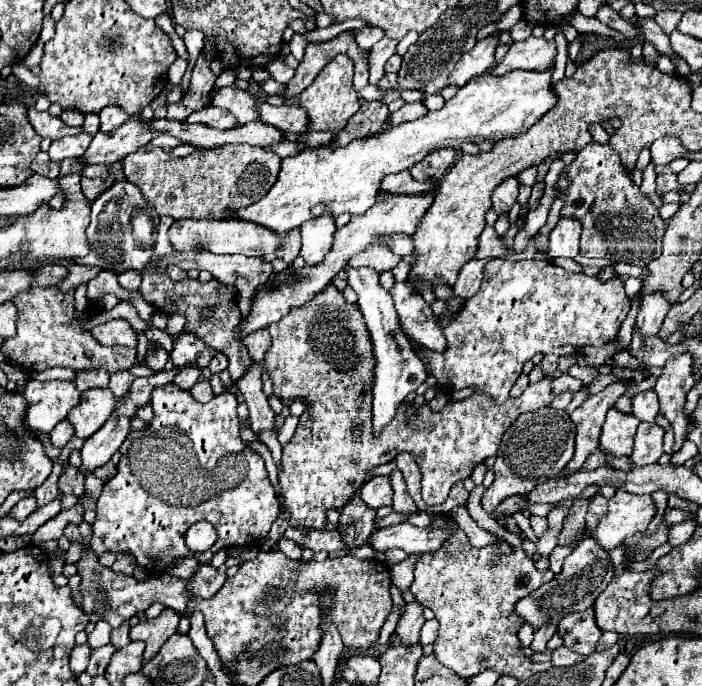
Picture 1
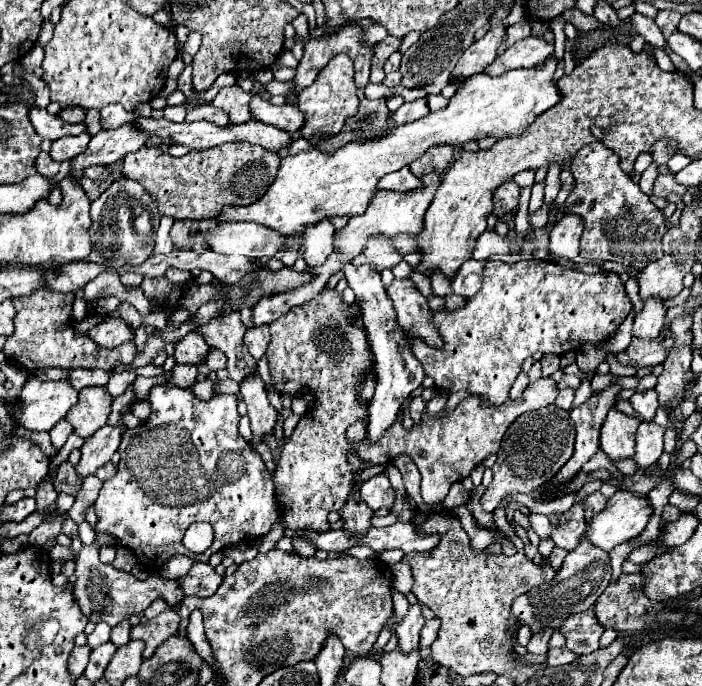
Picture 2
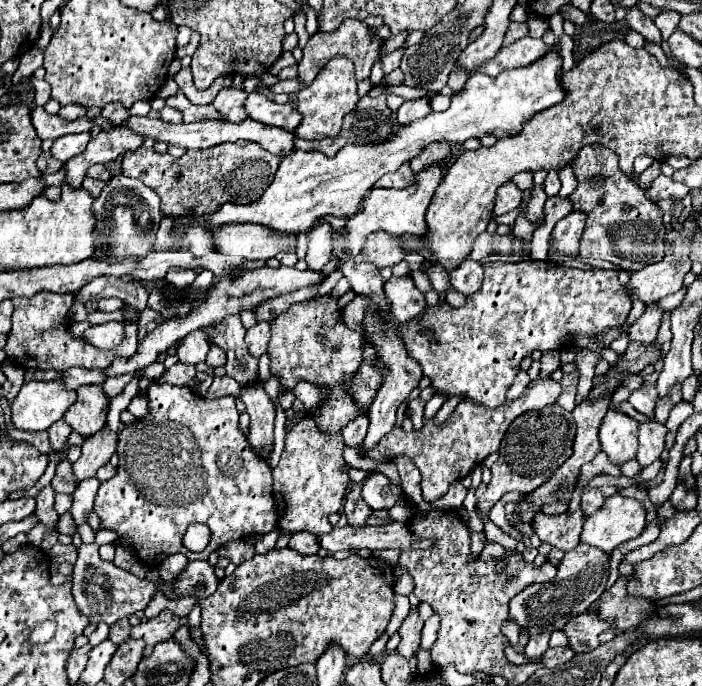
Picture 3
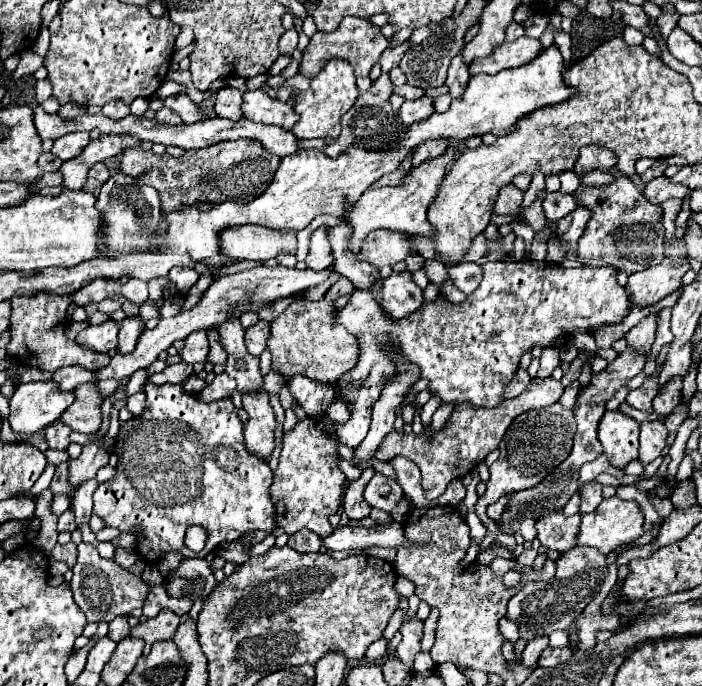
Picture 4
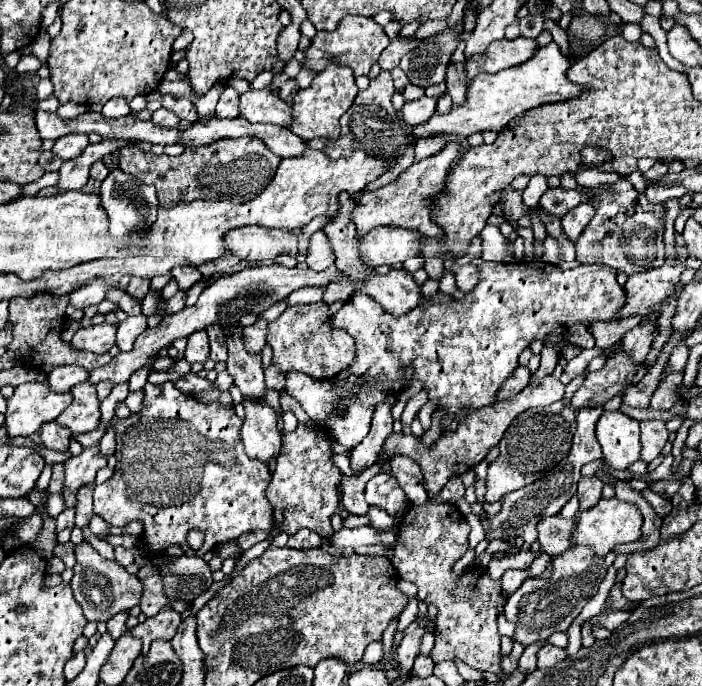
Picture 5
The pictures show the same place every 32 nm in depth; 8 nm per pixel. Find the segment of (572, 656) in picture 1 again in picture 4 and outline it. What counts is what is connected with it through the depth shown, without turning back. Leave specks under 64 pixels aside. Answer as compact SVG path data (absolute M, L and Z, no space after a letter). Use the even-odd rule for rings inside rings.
M548 646L548 648L542 652L542 656L540 656L540 660L538 660L538 666L548 666L548 668L552 668L552 666L558 666L558 664L566 662L570 656L572 656L572 650L570 650L568 646L566 646L566 648L552 648L552 646Z

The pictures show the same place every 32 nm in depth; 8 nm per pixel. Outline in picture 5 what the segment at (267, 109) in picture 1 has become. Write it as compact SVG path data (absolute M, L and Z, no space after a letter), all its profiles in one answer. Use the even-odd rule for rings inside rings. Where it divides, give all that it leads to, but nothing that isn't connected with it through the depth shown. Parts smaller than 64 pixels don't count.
M270 90L244 92L240 96L240 114L250 122L278 124L282 128L290 128L292 124L292 106Z

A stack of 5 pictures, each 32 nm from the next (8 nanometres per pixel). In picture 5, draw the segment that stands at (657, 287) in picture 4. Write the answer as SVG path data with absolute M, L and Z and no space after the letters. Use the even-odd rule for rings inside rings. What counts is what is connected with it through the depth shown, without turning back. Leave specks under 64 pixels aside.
M666 260L660 268L650 268L638 274L628 276L626 282L626 306L620 312L620 318L628 318L634 312L644 314L648 308L656 306L660 300L668 298L676 284L680 282L680 274L686 270L686 264L678 260Z

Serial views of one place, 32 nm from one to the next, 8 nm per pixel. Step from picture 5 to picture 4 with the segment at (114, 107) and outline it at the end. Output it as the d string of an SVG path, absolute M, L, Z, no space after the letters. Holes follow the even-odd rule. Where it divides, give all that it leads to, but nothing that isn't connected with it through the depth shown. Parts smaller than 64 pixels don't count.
M114 100L114 102L108 102L104 108L102 108L102 114L112 118L112 120L122 120L126 114L130 114L130 108L122 104L122 100Z

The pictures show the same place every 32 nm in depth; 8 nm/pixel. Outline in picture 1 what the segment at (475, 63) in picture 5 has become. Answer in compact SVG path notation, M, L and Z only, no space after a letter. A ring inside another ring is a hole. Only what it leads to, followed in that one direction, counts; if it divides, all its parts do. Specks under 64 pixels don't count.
M530 36L522 42L514 42L504 58L494 68L494 74L506 74L510 70L548 70L556 62L556 42Z

